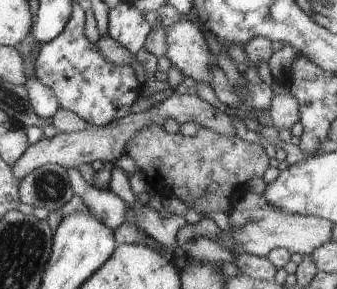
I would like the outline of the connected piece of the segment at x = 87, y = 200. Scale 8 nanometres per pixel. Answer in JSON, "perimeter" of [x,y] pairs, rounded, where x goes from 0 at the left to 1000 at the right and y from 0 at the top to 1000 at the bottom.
{"perimeter":[[[205,581],[220,664],[264,737],[335,799],[371,768],[380,702],[323,657],[264,640],[228,581]]]}

